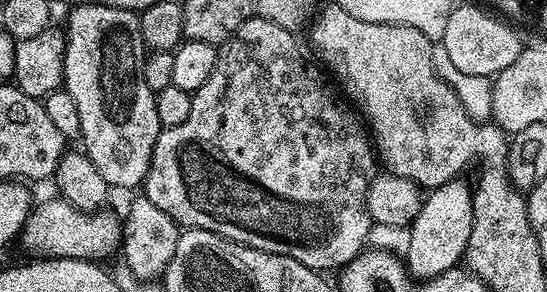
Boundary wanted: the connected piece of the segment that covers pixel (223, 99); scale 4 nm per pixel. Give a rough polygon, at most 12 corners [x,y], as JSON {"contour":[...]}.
{"contour":[[288,27],[218,47],[141,190],[338,271],[377,155]]}

